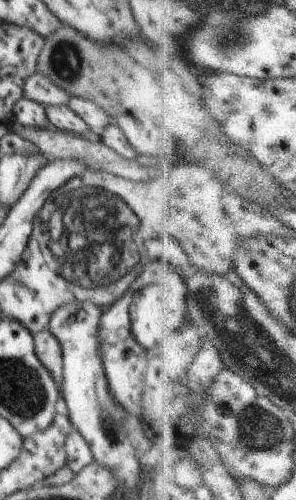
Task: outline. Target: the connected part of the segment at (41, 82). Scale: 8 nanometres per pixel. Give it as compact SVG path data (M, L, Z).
M39 72L26 79L23 92L30 101L39 103L44 108L67 105L71 97L68 92Z

